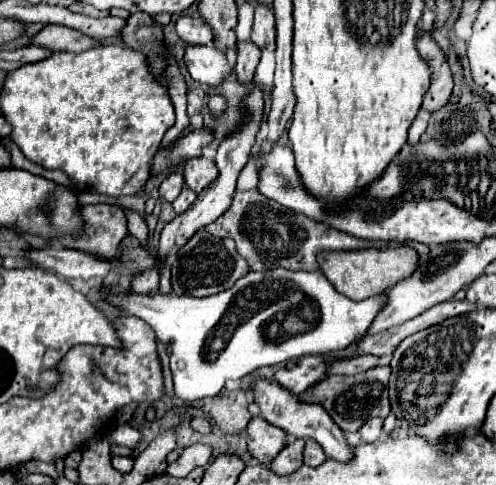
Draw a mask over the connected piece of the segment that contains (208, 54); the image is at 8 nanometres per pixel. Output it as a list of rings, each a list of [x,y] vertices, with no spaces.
[[[212,45],[188,47],[184,63],[194,81],[210,87],[218,87],[232,73],[232,67],[226,61],[226,55]]]

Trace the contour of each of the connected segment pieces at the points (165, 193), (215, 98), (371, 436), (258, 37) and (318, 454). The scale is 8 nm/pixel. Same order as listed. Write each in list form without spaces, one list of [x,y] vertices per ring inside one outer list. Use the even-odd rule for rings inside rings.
[[[174,171],[174,173],[170,173],[170,175],[162,181],[162,185],[160,185],[160,197],[162,197],[164,201],[172,203],[172,201],[180,195],[182,187],[184,187],[184,177],[182,177],[180,171]]]
[[[210,95],[210,97],[208,97],[208,109],[210,109],[210,113],[212,113],[214,117],[222,115],[222,113],[226,111],[226,99],[224,99],[222,95]]]
[[[370,419],[370,423],[362,425],[362,431],[358,431],[364,443],[374,443],[382,437],[382,419]]]
[[[258,5],[254,11],[252,41],[260,49],[268,49],[268,51],[276,49],[276,19],[274,19],[274,11],[268,5]]]
[[[314,439],[306,441],[306,449],[304,449],[304,465],[320,465],[326,461],[326,455],[322,451],[322,447],[318,443],[314,443]]]

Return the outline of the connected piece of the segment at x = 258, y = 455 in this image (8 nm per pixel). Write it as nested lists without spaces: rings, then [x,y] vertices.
[[[252,417],[246,427],[246,433],[248,433],[248,453],[262,465],[268,465],[288,441],[284,431],[270,425],[262,417]]]

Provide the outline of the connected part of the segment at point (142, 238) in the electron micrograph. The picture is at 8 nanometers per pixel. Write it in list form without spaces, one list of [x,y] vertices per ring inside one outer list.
[[[124,209],[126,219],[128,219],[128,231],[130,235],[134,235],[140,245],[148,245],[148,227],[146,227],[146,219],[142,213],[136,213],[132,209]]]

